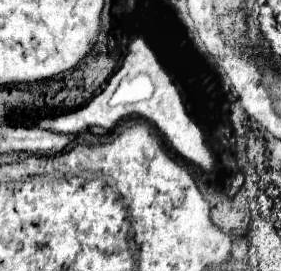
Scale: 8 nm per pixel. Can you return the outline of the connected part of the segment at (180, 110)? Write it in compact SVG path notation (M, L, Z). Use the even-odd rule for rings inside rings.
M136 37L130 43L128 53L126 53L120 69L108 79L102 93L92 97L92 101L86 107L80 107L80 109L64 113L64 115L54 115L54 117L24 119L22 125L48 129L48 131L60 131L60 133L78 133L78 131L92 127L92 125L112 129L116 125L116 121L120 117L126 117L126 115L146 117L148 121L152 121L160 129L160 133L168 139L168 143L182 157L200 165L204 171L214 171L214 155L206 143L204 131L190 119L178 87L172 83L170 75L160 65L156 53L146 45L146 41L142 37Z

